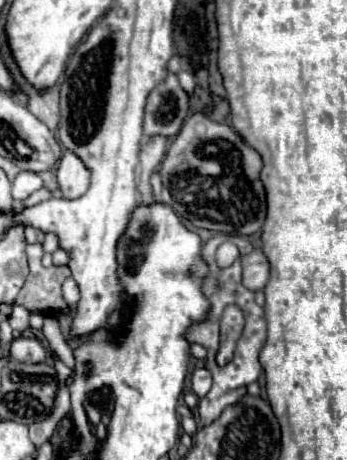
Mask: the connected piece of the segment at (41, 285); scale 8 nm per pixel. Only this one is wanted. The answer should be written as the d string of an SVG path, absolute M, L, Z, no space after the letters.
M28 245L28 263L30 263L30 277L26 279L22 291L18 293L16 303L24 305L28 311L50 313L46 309L62 309L68 313L68 305L62 299L62 281L70 277L68 267L42 267L42 245Z

